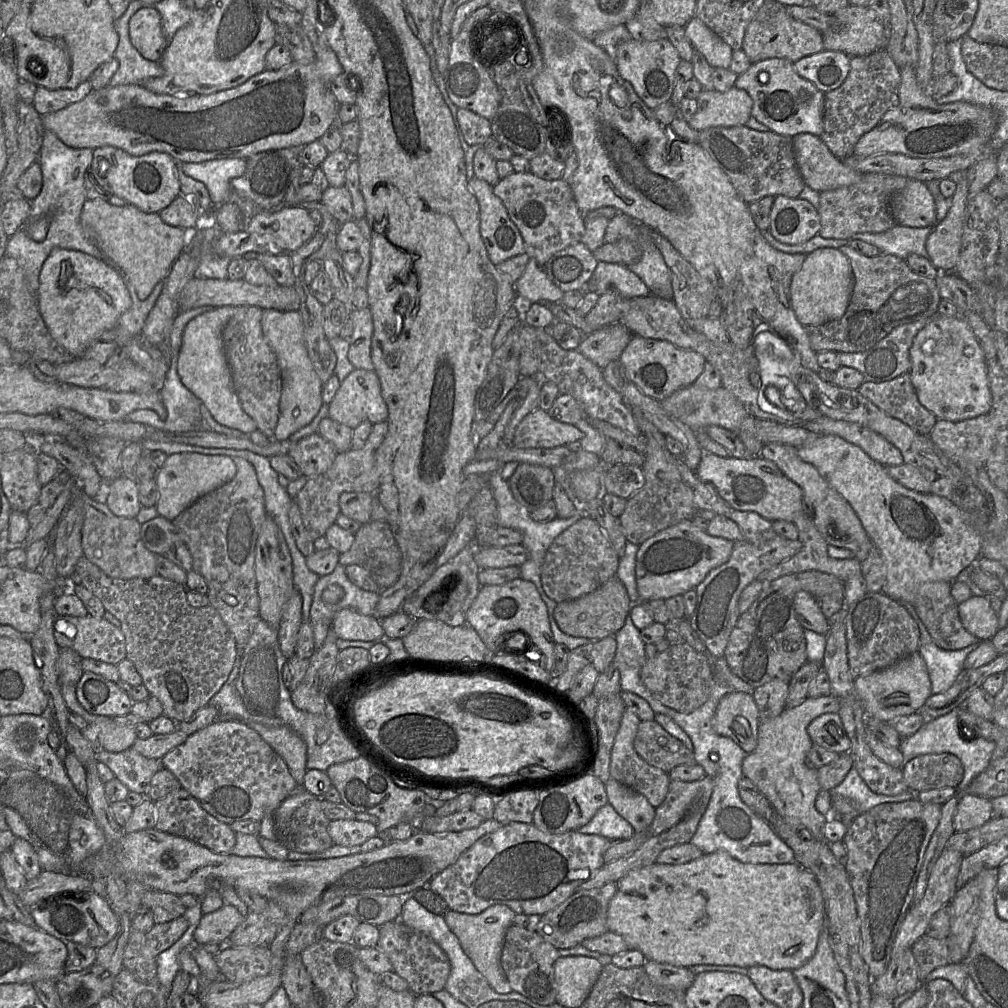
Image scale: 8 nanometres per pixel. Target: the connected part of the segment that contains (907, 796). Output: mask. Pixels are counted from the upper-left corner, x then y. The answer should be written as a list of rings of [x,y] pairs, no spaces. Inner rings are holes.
[[[854,766],[851,767],[844,780],[830,792],[831,796],[840,795],[852,800],[857,805],[858,813],[866,812],[883,803],[896,803],[917,798],[917,793],[919,793],[909,790],[895,796],[877,794],[867,786]]]

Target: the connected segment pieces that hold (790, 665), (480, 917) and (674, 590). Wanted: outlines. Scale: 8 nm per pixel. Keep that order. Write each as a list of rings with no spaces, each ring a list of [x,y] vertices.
[[[804,571],[765,583],[758,598],[740,615],[724,653],[731,672],[754,688],[773,679],[790,683],[794,673],[808,661],[804,628],[794,610],[794,596],[799,591],[806,591],[818,600],[837,591],[844,592],[844,582],[823,572]]]
[[[495,904],[479,914],[466,914],[453,910],[444,913],[450,930],[458,937],[462,949],[472,960],[477,970],[498,993],[509,993],[511,985],[501,966],[501,953],[508,928],[514,924],[516,913],[507,905]]]
[[[691,519],[683,520],[656,533],[653,537],[640,544],[636,553],[635,577],[639,601],[666,600],[694,590],[712,569],[729,560],[733,545],[733,541],[710,536],[707,532],[696,528],[691,523]]]

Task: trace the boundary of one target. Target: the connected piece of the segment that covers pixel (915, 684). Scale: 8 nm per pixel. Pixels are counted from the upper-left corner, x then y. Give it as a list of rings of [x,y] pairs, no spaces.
[[[915,652],[893,665],[854,680],[854,694],[866,715],[885,722],[894,722],[900,716],[916,713],[932,695],[931,681],[926,664]]]

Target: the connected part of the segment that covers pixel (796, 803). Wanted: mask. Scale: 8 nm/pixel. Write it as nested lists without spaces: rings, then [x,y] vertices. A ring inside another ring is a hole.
[[[834,695],[807,697],[796,707],[785,708],[779,716],[760,721],[757,746],[742,762],[743,776],[756,785],[775,812],[792,827],[806,828],[818,839],[823,839],[824,825],[829,816],[821,814],[815,808],[815,800],[821,788],[817,768],[808,762],[808,753],[813,742],[807,726],[822,714],[837,713],[840,705],[841,700]]]

